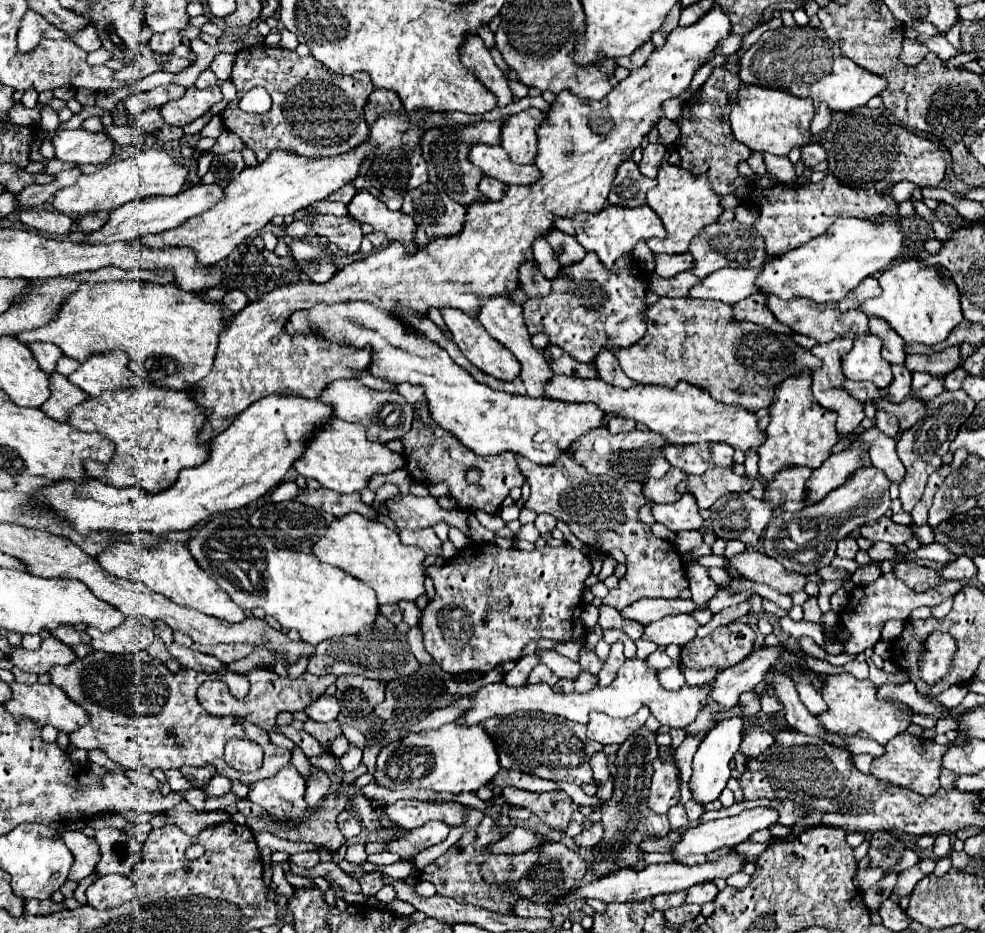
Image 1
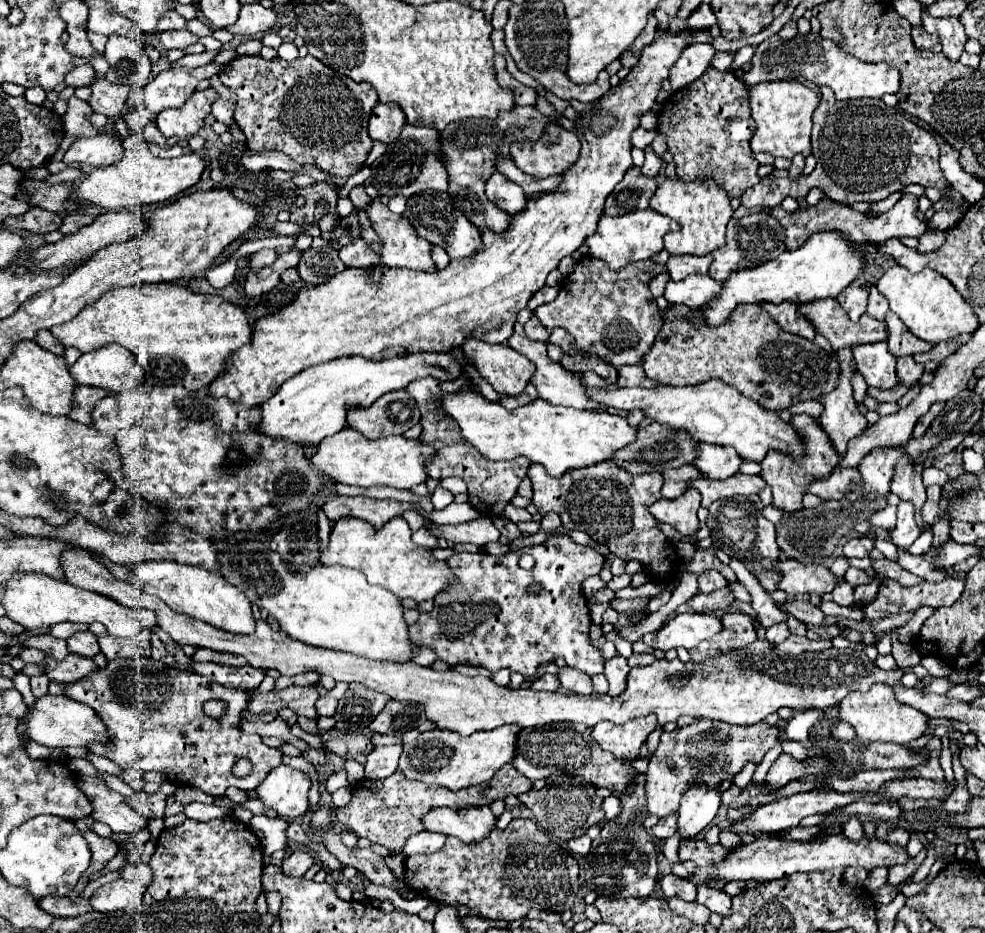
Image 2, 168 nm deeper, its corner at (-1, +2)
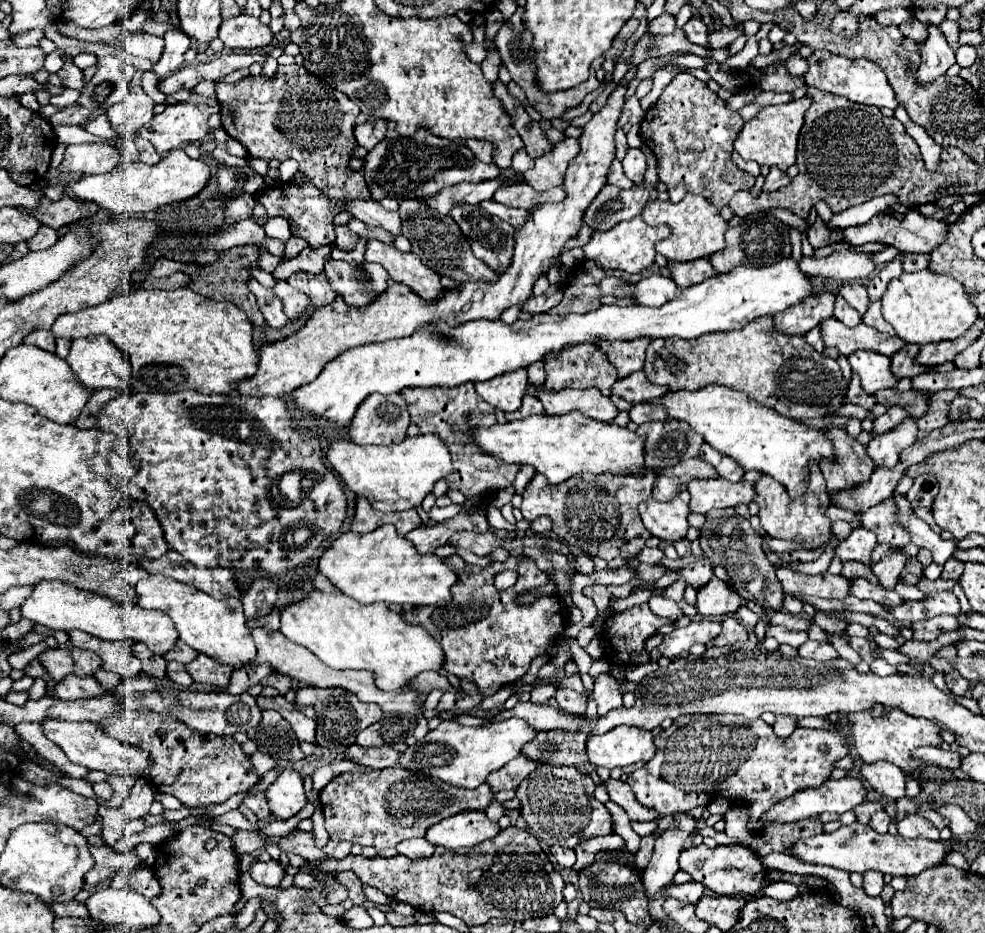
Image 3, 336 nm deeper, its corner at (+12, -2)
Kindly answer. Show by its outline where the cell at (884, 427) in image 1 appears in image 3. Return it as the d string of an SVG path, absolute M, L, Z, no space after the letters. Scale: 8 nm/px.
M853 376L853 380L851 380L849 392L847 392L847 400L849 400L851 404L863 406L863 408L867 408L867 410L875 406L875 398L873 398L871 394L865 394L865 392L861 390L861 384L859 384L859 378L857 378L857 376Z

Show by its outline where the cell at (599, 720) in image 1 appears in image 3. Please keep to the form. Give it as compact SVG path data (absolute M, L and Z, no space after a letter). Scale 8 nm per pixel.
M617 726L607 734L589 736L587 756L589 762L603 768L623 768L639 760L651 760L657 748L653 736L645 728L635 726Z

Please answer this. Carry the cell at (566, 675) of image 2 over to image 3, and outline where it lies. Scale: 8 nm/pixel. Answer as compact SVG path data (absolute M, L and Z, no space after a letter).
M557 688L555 700L559 704L561 710L569 712L569 714L585 714L587 708L587 698L583 694L577 694L575 690L569 688Z

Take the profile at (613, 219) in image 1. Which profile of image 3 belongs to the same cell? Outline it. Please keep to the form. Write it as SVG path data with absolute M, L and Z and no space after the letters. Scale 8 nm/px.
M635 216L633 220L621 222L621 224L617 224L615 228L607 230L607 232L595 230L591 234L591 240L583 246L583 252L585 252L585 258L593 260L603 270L617 268L617 270L625 270L629 274L639 274L639 272L647 270L653 264L653 260L655 260L655 244L661 242L663 238L667 238L669 234L671 234L669 226L653 228L653 226L645 224L645 220L641 216Z

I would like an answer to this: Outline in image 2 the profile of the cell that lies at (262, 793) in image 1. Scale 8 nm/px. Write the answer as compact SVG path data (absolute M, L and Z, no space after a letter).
M280 764L274 768L264 784L256 788L258 798L272 810L278 812L280 818L296 820L306 814L308 810L308 790L312 782L308 774L302 770L290 768L286 764Z

